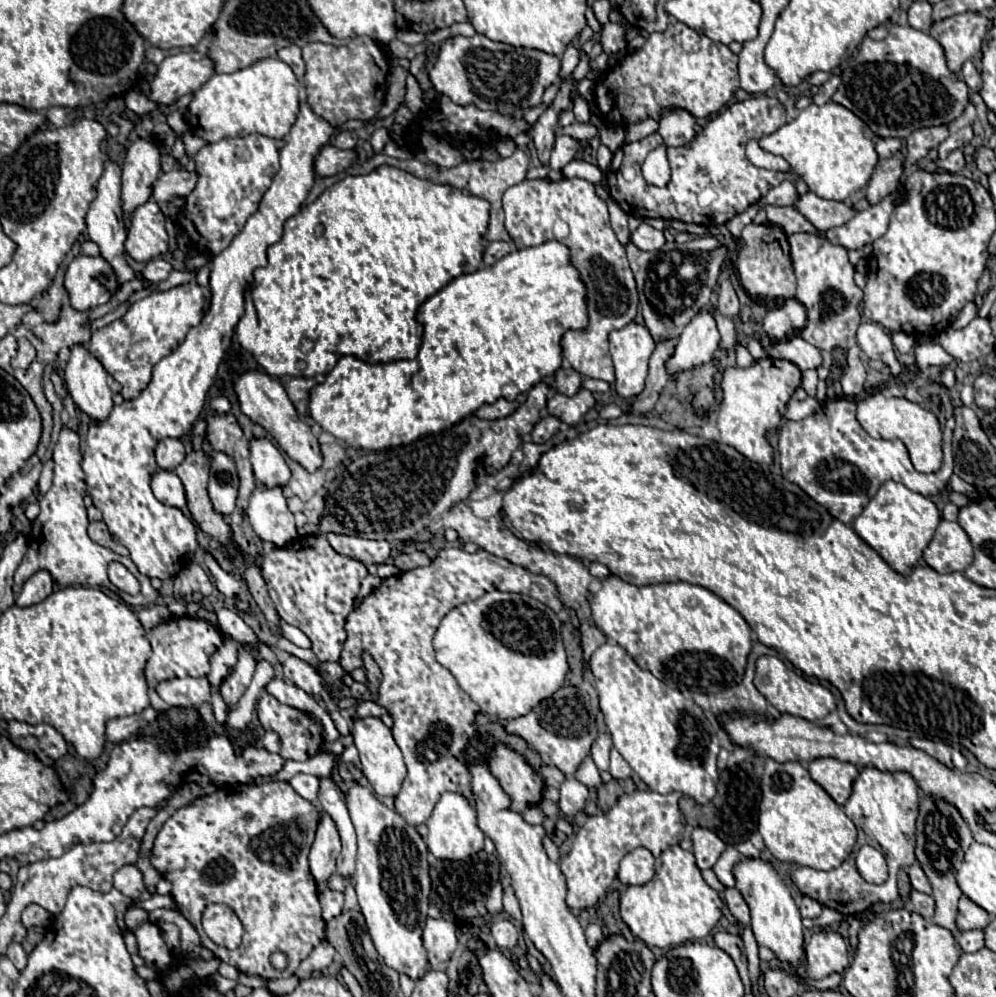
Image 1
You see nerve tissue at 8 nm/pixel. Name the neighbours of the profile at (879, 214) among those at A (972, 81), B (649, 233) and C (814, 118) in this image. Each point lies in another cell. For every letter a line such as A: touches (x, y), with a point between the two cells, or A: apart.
A: apart
B: apart
C: apart

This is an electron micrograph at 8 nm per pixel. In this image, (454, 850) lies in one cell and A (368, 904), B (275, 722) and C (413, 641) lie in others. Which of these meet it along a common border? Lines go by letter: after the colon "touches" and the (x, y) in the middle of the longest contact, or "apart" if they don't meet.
A: touches (427, 847)
B: apart
C: touches (450, 791)

